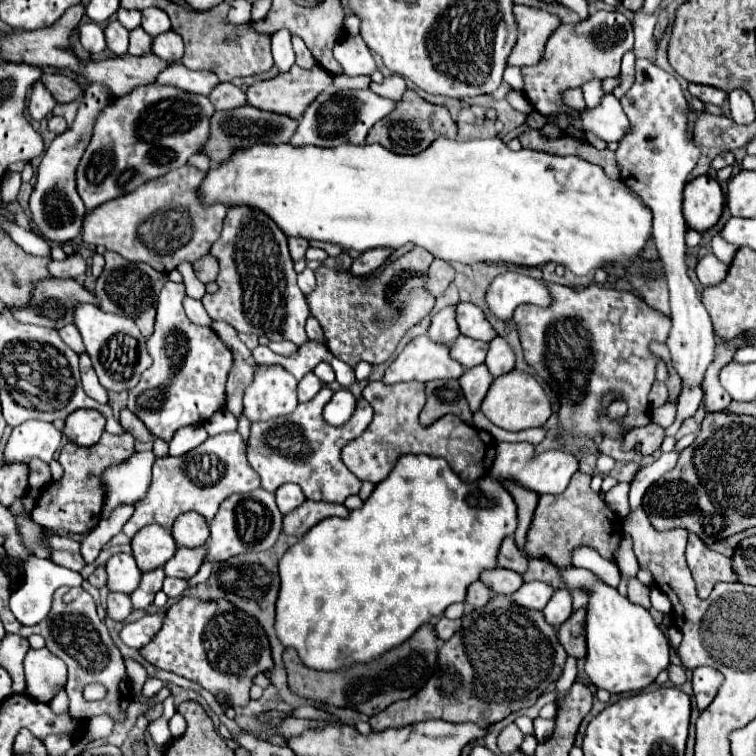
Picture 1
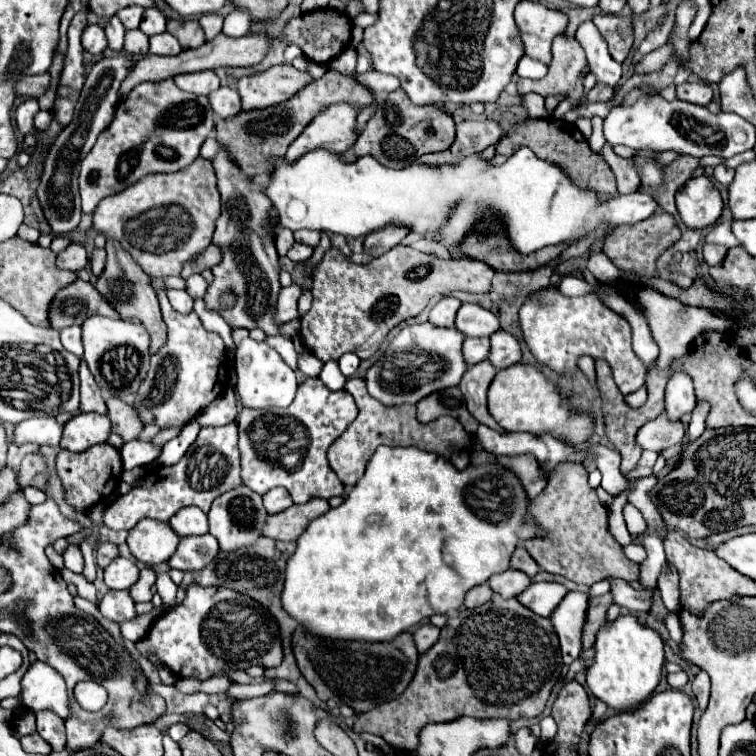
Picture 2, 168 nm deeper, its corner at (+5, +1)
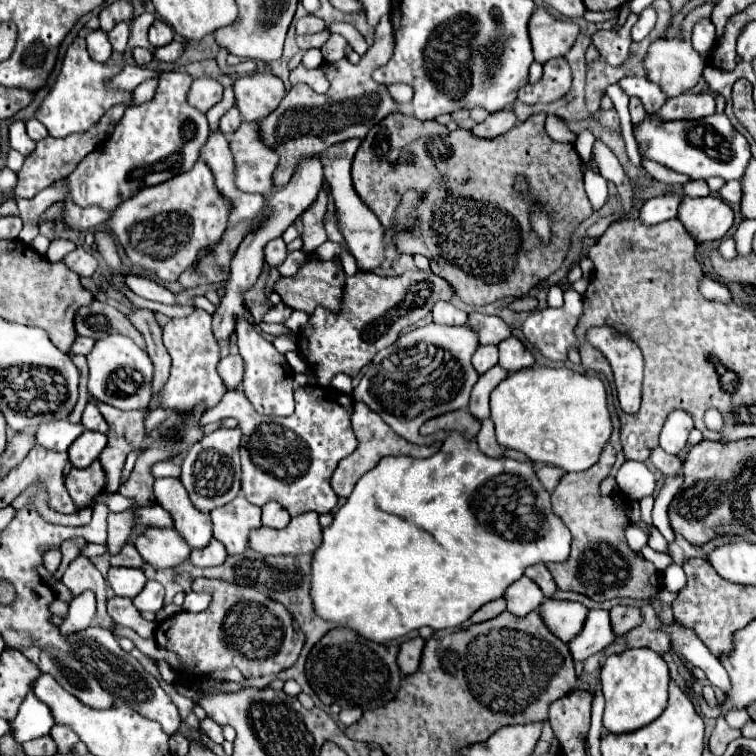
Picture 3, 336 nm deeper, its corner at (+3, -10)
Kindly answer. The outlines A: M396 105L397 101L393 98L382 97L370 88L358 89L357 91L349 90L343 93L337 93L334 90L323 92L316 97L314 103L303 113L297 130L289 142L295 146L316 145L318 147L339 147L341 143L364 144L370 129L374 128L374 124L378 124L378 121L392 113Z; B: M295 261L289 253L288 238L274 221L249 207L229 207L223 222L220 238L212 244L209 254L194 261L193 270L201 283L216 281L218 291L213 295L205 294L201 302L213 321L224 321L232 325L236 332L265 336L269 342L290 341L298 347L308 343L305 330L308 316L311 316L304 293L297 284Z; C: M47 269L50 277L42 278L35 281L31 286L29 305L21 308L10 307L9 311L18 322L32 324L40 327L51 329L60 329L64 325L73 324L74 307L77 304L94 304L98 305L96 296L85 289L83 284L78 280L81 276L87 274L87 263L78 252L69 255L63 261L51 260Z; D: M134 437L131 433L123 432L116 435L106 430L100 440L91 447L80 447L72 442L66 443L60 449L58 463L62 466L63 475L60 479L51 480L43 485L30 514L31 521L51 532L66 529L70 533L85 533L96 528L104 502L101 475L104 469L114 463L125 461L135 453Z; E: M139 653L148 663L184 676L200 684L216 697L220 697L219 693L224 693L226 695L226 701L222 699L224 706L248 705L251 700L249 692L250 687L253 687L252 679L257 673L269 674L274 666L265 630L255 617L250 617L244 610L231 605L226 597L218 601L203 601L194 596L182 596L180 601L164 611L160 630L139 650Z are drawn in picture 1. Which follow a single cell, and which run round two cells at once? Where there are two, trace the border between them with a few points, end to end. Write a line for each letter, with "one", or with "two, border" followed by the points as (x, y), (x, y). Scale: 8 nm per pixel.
A: one
B: two, border (208, 254), (218, 263), (216, 280)
C: two, border (50, 276), (64, 278), (77, 279)
D: one
E: one

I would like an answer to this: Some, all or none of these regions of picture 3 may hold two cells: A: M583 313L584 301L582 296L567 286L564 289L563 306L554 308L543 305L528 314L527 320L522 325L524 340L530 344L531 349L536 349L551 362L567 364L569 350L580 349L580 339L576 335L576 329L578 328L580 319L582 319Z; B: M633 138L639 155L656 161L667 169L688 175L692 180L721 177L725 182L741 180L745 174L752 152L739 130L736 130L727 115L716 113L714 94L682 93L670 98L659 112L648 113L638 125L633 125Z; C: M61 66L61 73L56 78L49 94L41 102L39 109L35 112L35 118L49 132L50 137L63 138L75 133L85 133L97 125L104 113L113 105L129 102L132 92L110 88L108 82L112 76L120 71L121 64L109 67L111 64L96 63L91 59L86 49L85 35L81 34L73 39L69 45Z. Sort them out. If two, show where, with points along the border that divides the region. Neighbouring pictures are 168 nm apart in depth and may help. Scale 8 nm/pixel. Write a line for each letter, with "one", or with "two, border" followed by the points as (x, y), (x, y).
A: one
B: two, border (656, 113), (665, 119), (700, 118), (712, 112), (715, 113)
C: one

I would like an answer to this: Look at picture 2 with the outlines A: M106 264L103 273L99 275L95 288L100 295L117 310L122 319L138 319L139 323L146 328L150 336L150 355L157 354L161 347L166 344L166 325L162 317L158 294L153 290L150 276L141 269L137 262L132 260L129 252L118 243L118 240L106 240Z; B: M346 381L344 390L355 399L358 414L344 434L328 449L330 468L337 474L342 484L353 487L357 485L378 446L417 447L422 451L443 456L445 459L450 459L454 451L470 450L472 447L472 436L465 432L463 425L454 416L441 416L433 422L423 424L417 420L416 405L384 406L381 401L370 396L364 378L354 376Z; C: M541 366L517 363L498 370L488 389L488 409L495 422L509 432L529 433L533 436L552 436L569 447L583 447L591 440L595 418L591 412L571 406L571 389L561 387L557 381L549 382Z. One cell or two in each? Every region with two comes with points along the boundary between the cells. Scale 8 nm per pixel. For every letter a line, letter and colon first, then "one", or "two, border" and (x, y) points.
A: one
B: one
C: one

